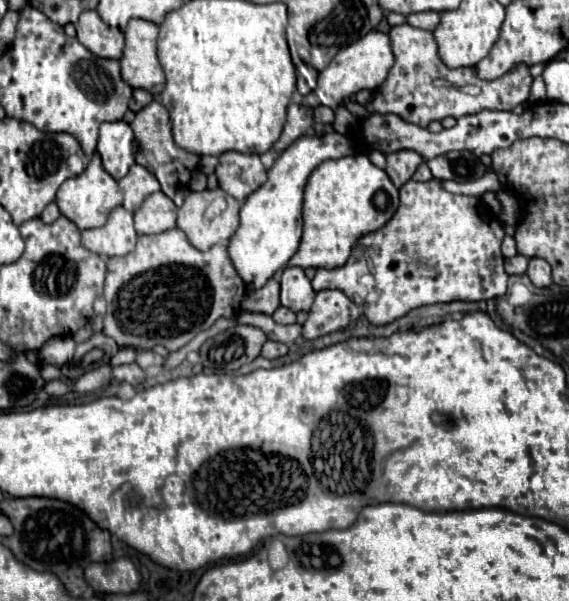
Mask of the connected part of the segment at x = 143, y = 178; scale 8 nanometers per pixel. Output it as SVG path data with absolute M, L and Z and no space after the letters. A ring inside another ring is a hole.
M138 163L130 167L128 175L122 177L118 181L118 185L124 193L124 209L128 209L132 213L142 205L144 197L148 197L154 191L160 191L158 179L146 167L142 167Z

